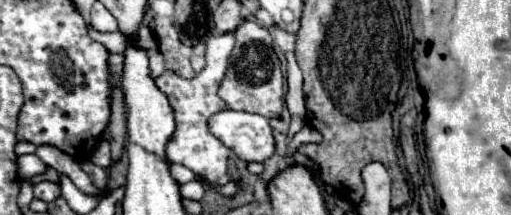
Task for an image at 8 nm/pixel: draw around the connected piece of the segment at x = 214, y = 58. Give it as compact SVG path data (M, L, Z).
M233 32L211 35L206 46L206 66L203 68L203 72L199 72L193 80L183 80L183 78L175 76L175 72L169 72L169 70L165 70L159 78L155 78L159 90L165 92L167 98L171 100L171 106L175 110L175 122L177 122L175 140L171 140L171 144L167 144L167 158L173 164L181 164L181 166L193 170L197 176L205 178L211 184L227 184L229 182L227 160L231 158L231 150L221 140L217 140L213 134L209 134L207 118L211 114L227 108L223 104L223 100L217 96L217 90L225 76L233 44L235 44Z

